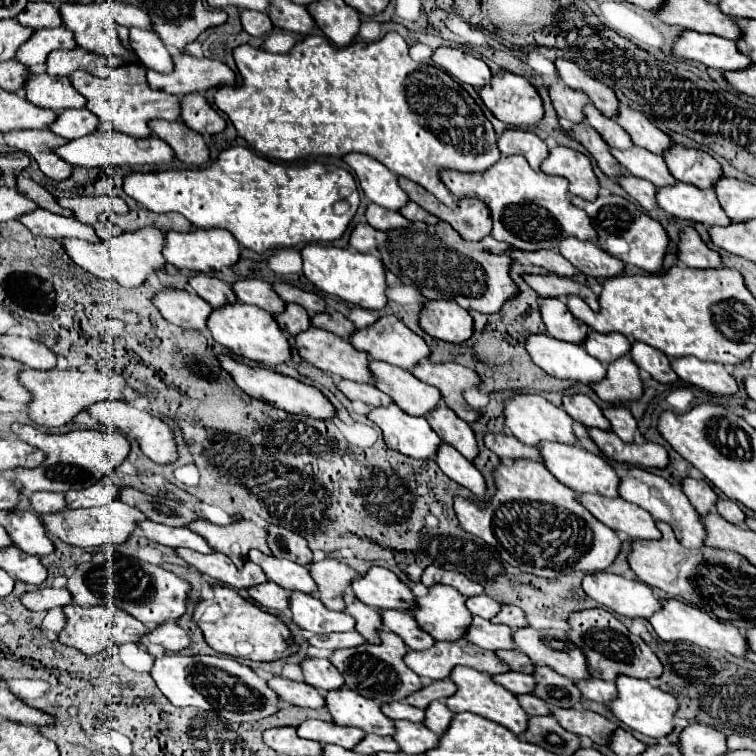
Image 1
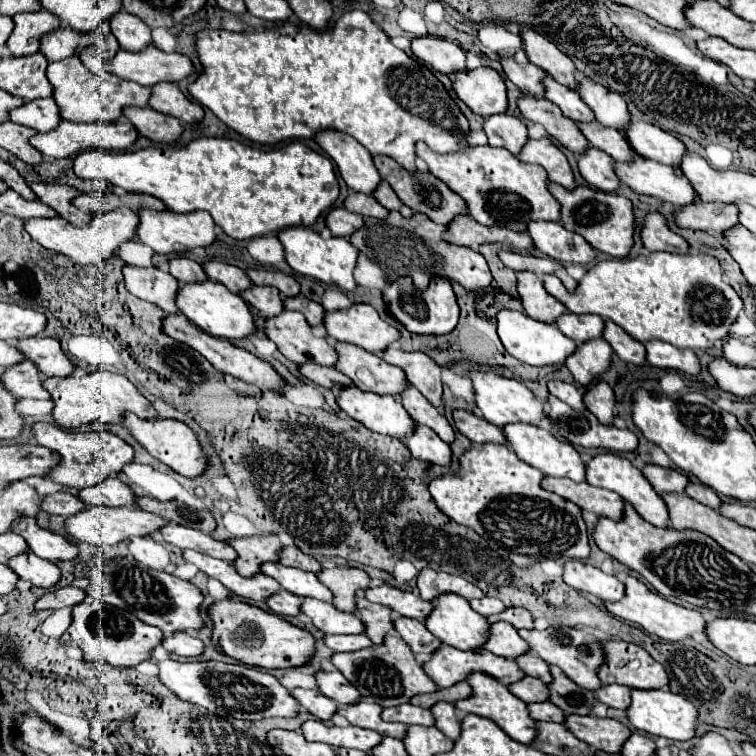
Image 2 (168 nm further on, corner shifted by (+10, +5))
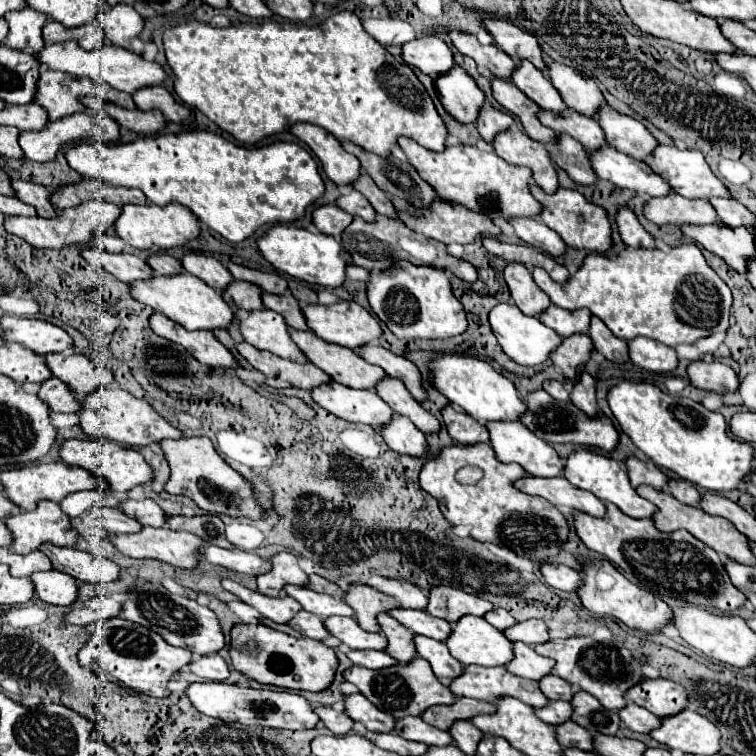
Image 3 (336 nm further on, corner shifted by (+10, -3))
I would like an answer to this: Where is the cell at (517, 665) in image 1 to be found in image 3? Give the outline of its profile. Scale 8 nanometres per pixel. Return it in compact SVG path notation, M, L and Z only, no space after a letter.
M547 675L539 681L539 687L547 699L561 699L561 701L571 701L573 699L573 687L565 683L561 677Z

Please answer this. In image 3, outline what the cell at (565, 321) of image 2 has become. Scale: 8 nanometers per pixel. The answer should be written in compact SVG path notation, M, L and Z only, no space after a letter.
M549 305L549 307L539 315L539 319L543 321L543 325L551 327L557 335L569 337L569 335L573 335L573 333L587 333L591 313L589 313L589 309L567 311L567 309L561 309L561 307L557 307L557 305Z

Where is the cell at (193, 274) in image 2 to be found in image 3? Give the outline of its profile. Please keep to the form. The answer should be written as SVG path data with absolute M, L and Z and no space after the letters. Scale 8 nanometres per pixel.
M157 253L157 255L147 257L147 263L153 269L153 273L157 273L157 275L177 275L177 273L183 273L183 267L181 267L179 259L171 257L171 255Z

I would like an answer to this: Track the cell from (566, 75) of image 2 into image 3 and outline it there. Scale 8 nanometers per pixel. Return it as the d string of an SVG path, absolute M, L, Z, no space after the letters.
M483 15L483 25L489 31L489 35L493 37L493 43L497 47L501 47L509 57L525 59L525 61L533 63L537 69L541 69L541 71L545 69L543 51L531 33L519 29L511 21L503 21L503 19L489 17L489 15Z

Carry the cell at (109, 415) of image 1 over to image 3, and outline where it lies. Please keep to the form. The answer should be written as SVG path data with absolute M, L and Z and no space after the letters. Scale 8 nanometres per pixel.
M183 437L177 441L165 439L161 441L161 447L171 467L171 479L165 485L167 493L185 495L209 513L219 513L229 517L251 517L251 519L265 517L265 509L255 497L253 485L221 459L211 439L207 437L191 437L191 439Z

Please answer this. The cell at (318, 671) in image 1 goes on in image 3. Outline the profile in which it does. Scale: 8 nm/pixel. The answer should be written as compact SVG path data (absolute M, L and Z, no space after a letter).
M361 693L357 695L347 695L345 697L345 705L347 705L347 715L357 721L363 723L369 731L373 733L391 733L395 729L395 717L389 717L389 713L379 711L373 703L369 703L369 699Z

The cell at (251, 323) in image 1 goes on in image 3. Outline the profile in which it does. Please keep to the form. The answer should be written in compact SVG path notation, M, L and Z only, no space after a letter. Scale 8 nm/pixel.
M181 273L177 277L153 275L149 277L149 281L133 281L133 285L129 287L129 293L139 303L149 305L153 311L163 313L165 317L183 325L185 329L209 329L209 331L215 327L225 329L227 323L233 319L233 311L221 299L221 293L211 289L207 283L203 283L201 279L189 273Z

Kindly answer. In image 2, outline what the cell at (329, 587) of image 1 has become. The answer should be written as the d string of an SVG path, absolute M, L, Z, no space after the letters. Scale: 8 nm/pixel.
M333 567L317 573L319 581L331 589L333 605L339 611L355 611L355 591L369 587L369 575L357 567Z

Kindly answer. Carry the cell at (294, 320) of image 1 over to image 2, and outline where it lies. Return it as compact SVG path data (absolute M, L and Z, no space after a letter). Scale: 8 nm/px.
M255 285L253 289L247 289L241 293L241 297L247 301L247 305L251 307L255 317L261 319L269 319L269 317L277 317L277 313L281 313L283 307L283 299L281 293L277 289L271 287L259 287Z

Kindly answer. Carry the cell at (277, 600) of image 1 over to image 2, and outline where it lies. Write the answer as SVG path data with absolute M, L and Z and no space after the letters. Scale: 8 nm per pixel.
M279 589L277 593L273 593L273 597L267 597L265 603L269 605L269 609L277 615L299 615L299 605L301 605L301 597Z

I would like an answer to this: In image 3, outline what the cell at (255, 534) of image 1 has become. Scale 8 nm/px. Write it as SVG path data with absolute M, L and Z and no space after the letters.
M277 553L275 557L271 557L271 563L273 563L273 569L257 577L259 593L269 597L279 597L283 587L289 583L299 587L309 585L309 575L299 567L299 561L293 553Z

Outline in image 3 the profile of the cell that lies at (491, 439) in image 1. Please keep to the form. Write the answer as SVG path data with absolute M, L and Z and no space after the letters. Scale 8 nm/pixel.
M447 405L441 409L441 417L445 421L447 433L451 435L451 439L455 443L475 445L475 443L487 443L489 441L487 429L479 421L469 417L467 413L459 413L451 405Z

